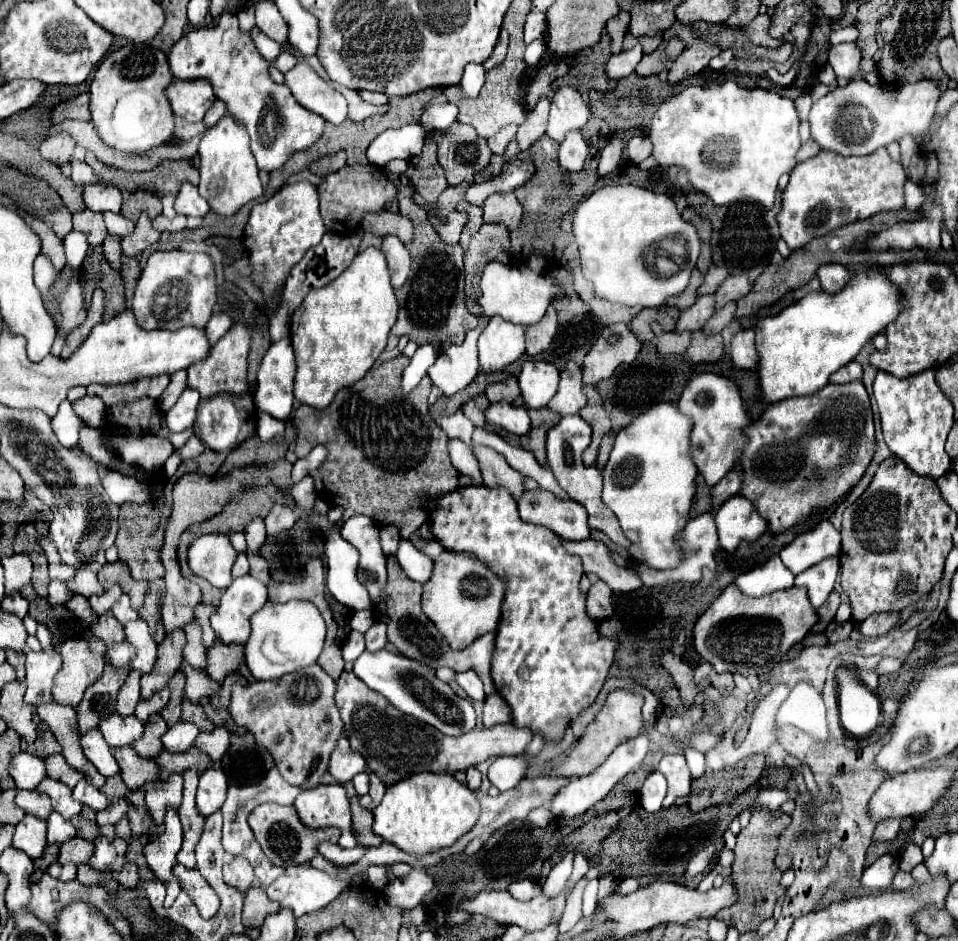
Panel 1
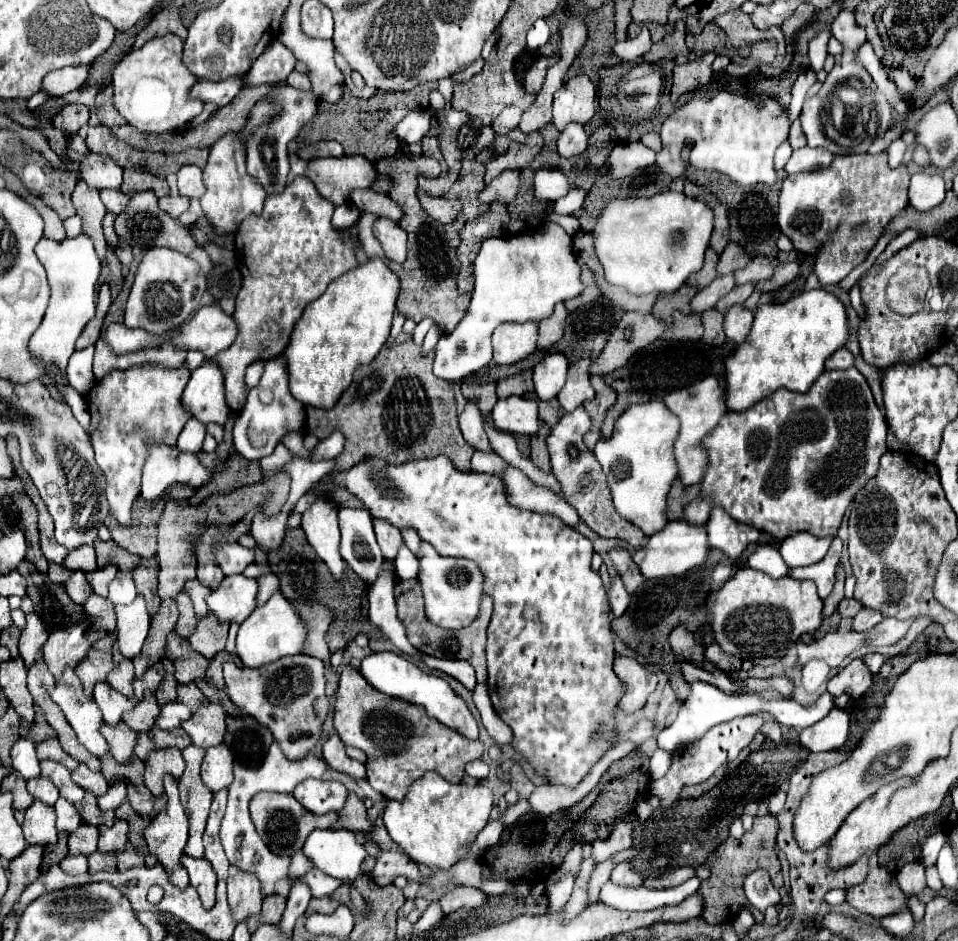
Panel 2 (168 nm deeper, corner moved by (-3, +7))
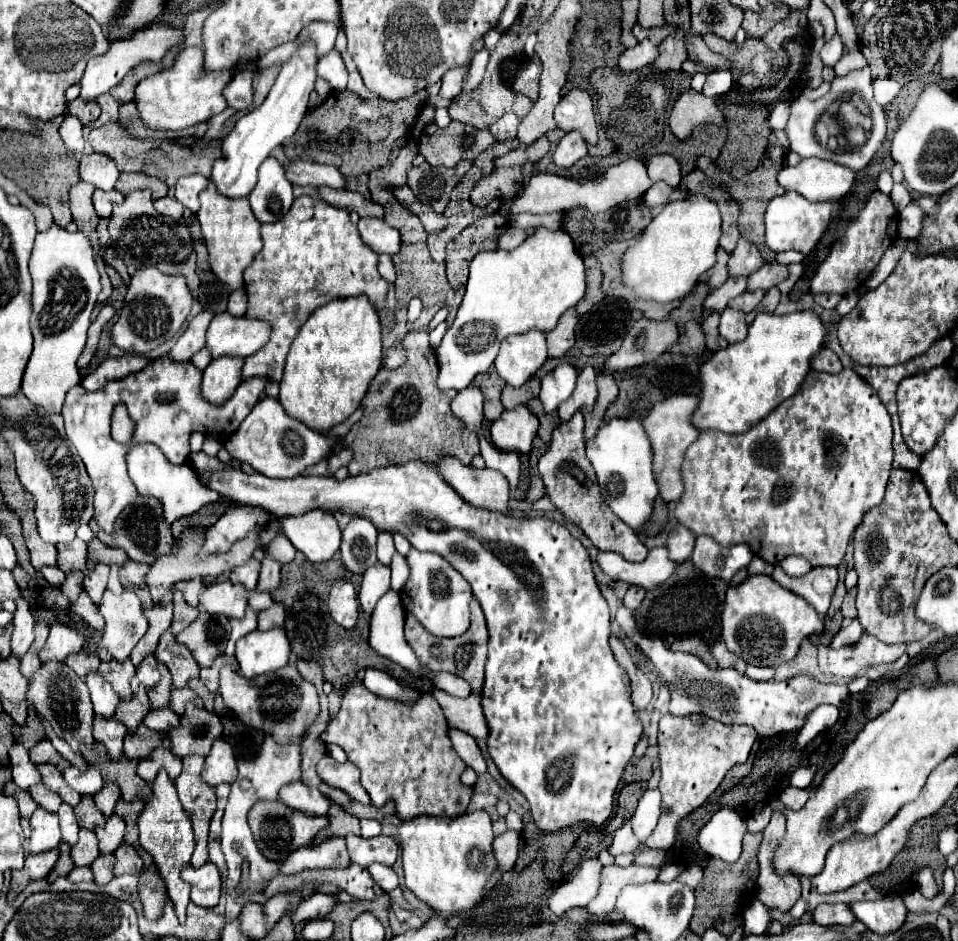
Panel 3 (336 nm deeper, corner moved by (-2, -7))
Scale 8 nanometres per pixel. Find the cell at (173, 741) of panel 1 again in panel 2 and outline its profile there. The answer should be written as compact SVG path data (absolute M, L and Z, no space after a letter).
M170 702L166 706L162 706L160 716L156 718L156 726L160 726L162 730L174 730L176 726L182 726L182 722L186 722L192 716L190 708L180 704L180 702Z

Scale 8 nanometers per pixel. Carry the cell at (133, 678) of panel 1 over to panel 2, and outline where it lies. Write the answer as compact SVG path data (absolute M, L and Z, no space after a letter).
M114 650L114 670L108 674L108 684L110 684L116 692L124 694L126 698L134 698L132 680L134 680L132 660L124 658L118 650Z

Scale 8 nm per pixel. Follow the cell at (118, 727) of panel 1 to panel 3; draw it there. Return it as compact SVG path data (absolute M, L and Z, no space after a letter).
M97 672L87 676L85 682L91 690L91 700L93 700L95 714L103 716L103 718L113 718L115 708L119 704L119 696L115 696L115 690L111 688L111 684L107 684L107 680L103 680L103 676L97 674Z

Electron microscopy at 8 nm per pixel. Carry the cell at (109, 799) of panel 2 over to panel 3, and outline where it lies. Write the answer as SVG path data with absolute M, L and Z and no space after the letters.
M113 782L105 784L105 786L93 796L93 800L95 800L97 808L103 812L103 816L111 816L111 814L113 814L113 808L115 808L115 804L117 804L119 798L121 798L121 790L119 790L119 786L113 784Z

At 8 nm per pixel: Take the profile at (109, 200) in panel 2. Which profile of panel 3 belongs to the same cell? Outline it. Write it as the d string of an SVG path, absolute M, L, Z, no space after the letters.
M115 188L107 190L107 192L103 192L103 190L93 192L93 206L101 218L109 218L113 204L121 204L121 202L123 202L123 194L117 192Z

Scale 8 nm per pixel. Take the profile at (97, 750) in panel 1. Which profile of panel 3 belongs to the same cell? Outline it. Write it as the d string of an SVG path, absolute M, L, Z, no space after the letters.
M53 660L51 664L41 664L27 686L27 700L33 704L37 714L51 724L55 734L69 742L75 752L79 752L81 744L93 746L93 704L89 698L89 690L85 680L75 676L75 672L71 672L71 668L67 668L65 662L59 664Z

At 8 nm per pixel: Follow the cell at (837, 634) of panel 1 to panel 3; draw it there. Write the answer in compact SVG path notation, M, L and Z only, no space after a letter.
M849 590L845 600L843 600L843 608L841 608L845 620L853 620L857 618L857 608L855 608L855 590Z

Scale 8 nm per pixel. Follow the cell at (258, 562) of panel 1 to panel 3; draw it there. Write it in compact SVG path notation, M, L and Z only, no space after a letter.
M273 628L267 632L255 630L237 642L237 662L245 678L259 676L263 672L273 672L289 662L289 640L283 628Z

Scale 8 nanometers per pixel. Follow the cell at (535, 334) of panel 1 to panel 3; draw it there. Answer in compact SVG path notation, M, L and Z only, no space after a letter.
M569 308L559 324L547 332L547 348L549 348L549 356L551 358L559 358L563 356L573 344L575 344L575 332L577 332L577 324L579 324L579 316L575 308Z

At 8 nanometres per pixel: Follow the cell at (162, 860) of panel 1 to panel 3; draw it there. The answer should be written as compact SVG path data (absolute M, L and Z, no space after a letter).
M163 768L159 770L155 782L151 784L151 794L149 794L149 800L145 802L145 808L141 810L141 814L137 818L137 826L139 826L141 846L153 856L155 866L159 868L161 876L167 882L167 894L175 908L175 914L179 916L179 920L185 920L185 908L189 904L189 884L179 878L179 872L189 864L197 840L193 834L191 818L183 810L183 806L177 798L175 784L169 780L169 776Z

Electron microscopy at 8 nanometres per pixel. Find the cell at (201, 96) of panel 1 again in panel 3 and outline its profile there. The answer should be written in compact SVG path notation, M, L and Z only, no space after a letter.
M251 70L235 74L235 78L229 82L229 86L223 92L225 98L227 98L227 104L231 108L243 112L243 110L247 110L253 104L251 82L253 82L253 72Z

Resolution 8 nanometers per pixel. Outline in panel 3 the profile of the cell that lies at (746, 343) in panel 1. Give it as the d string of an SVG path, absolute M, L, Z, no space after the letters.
M725 308L721 312L721 322L719 322L719 334L731 344L731 342L741 342L747 336L747 322L745 322L745 312Z

